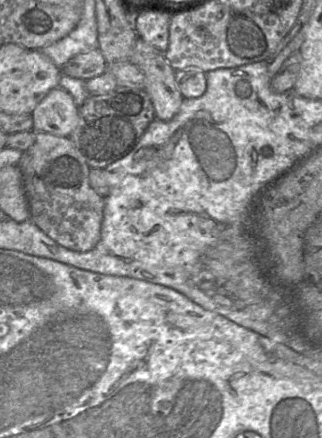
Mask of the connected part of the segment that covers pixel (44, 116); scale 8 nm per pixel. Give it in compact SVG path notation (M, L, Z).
M66 90L49 91L31 113L34 131L68 137L78 123L78 107Z

